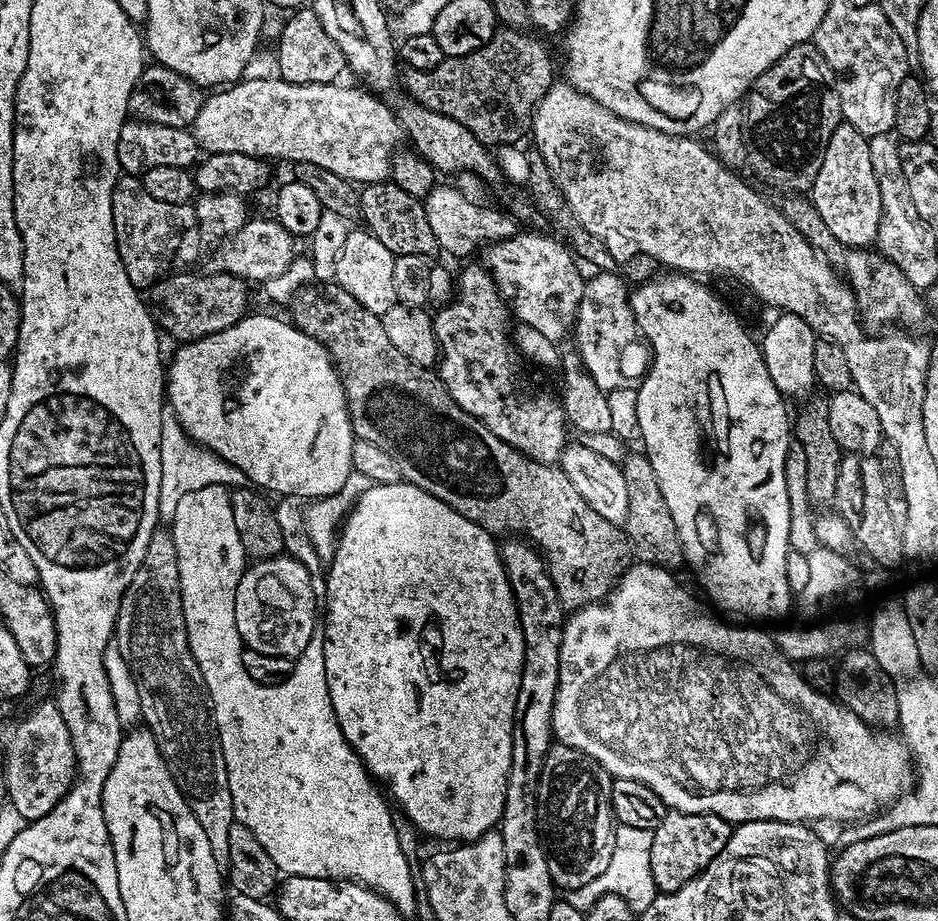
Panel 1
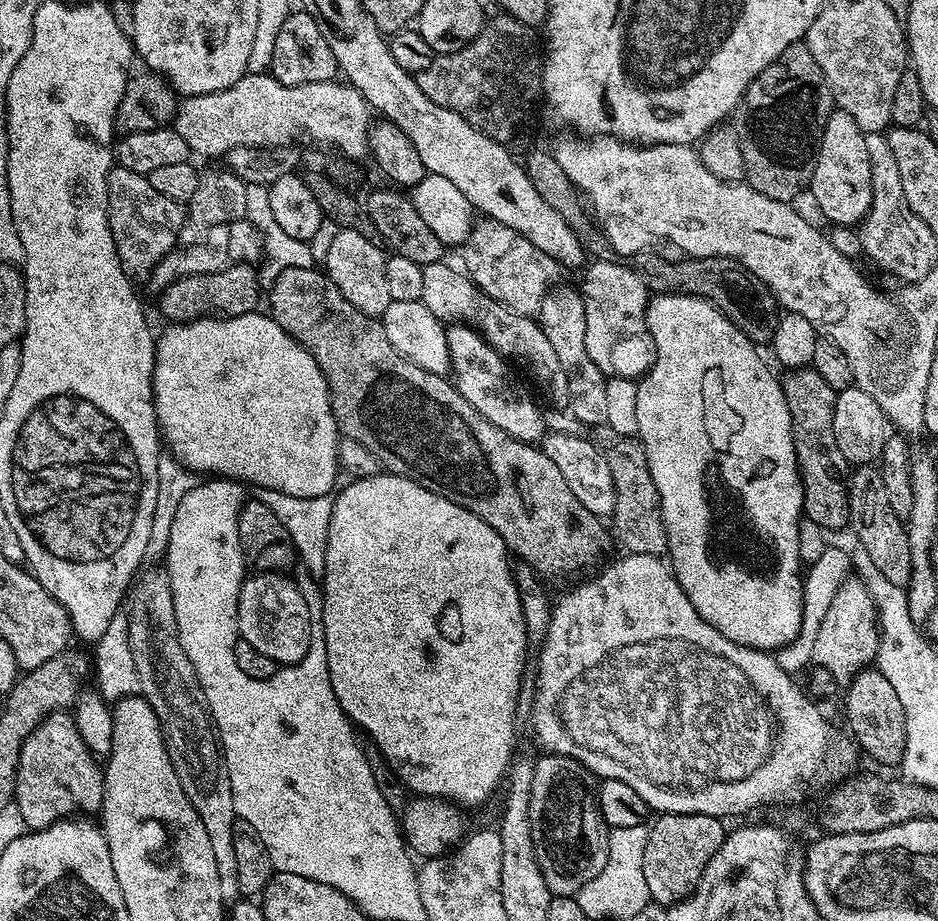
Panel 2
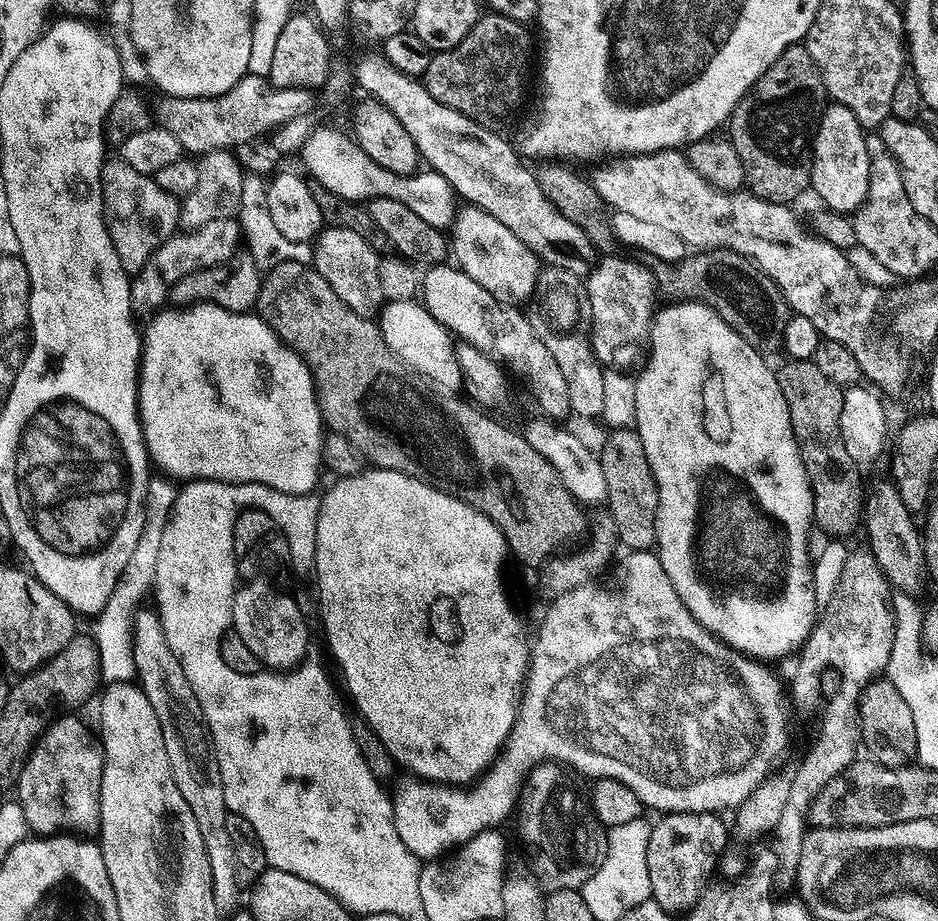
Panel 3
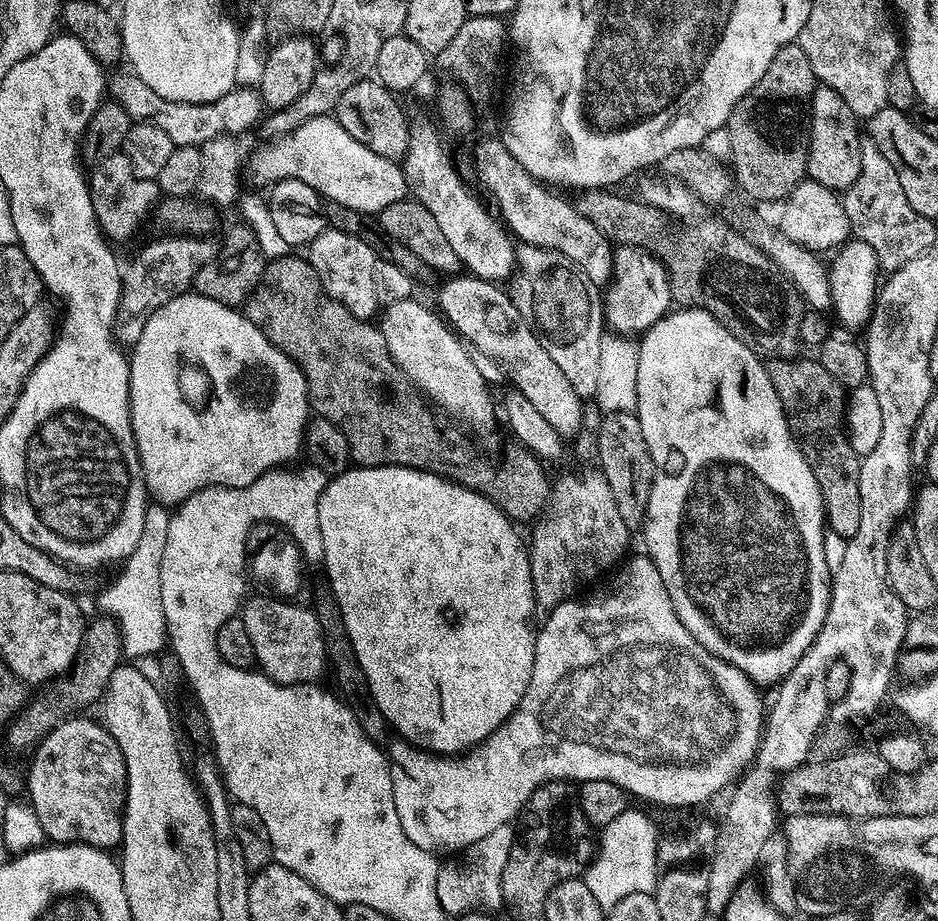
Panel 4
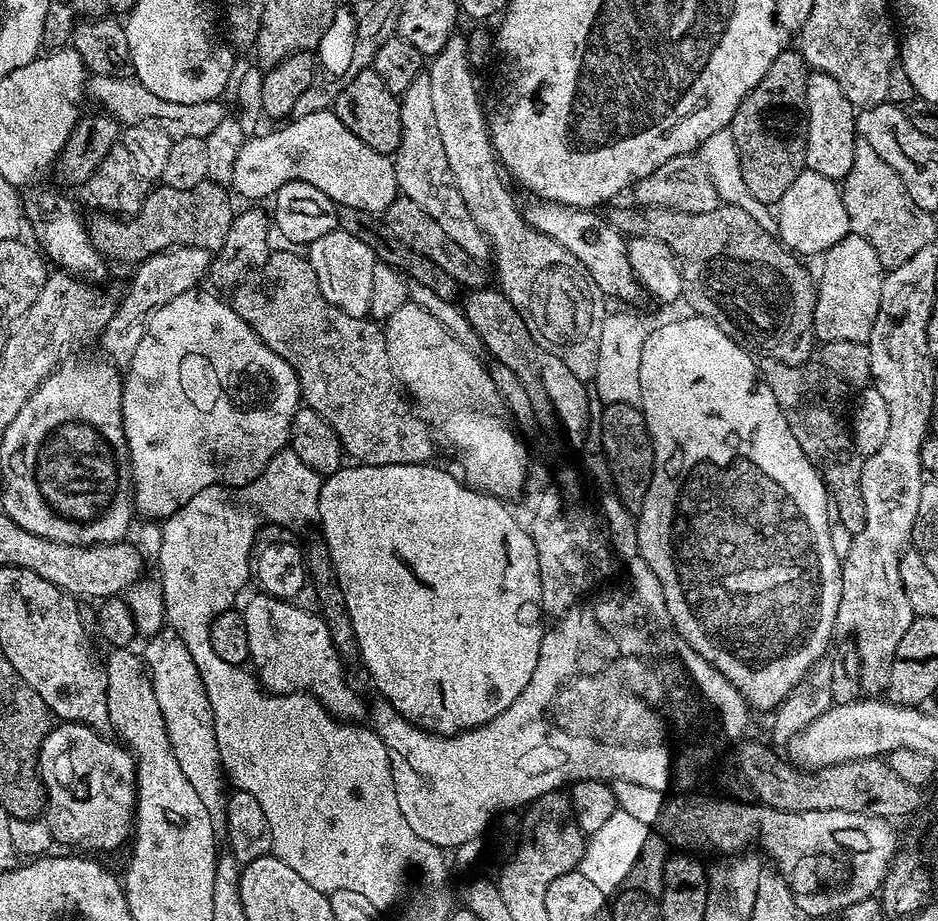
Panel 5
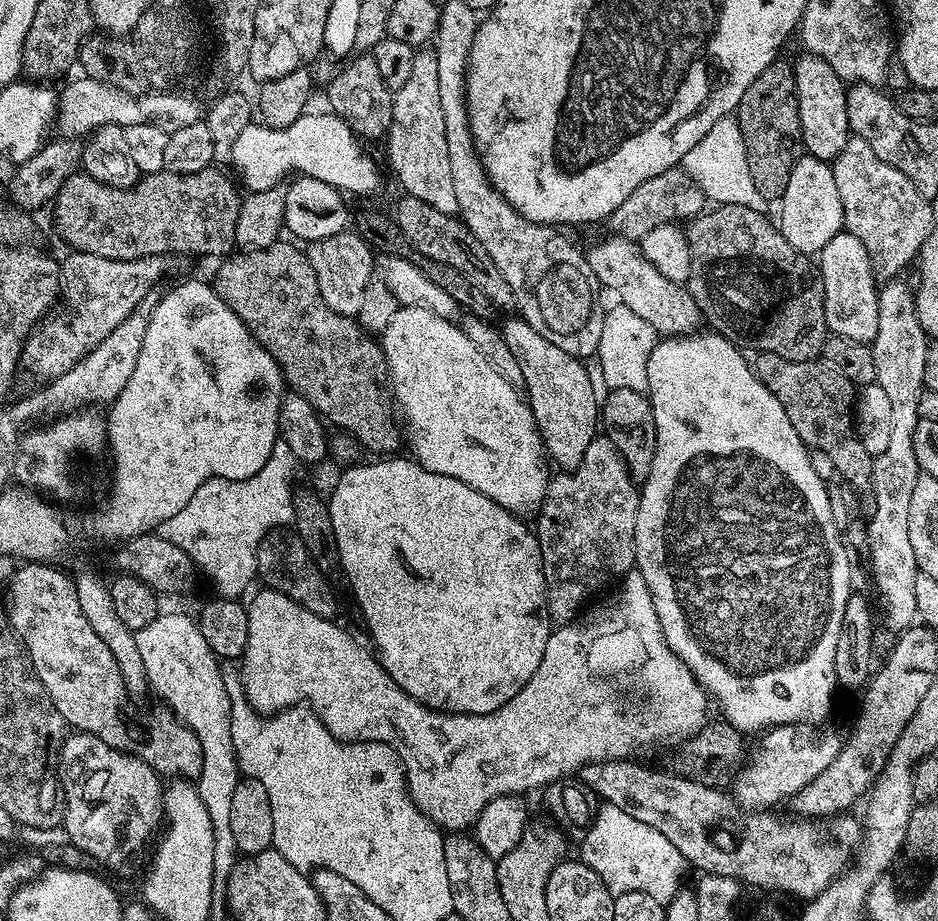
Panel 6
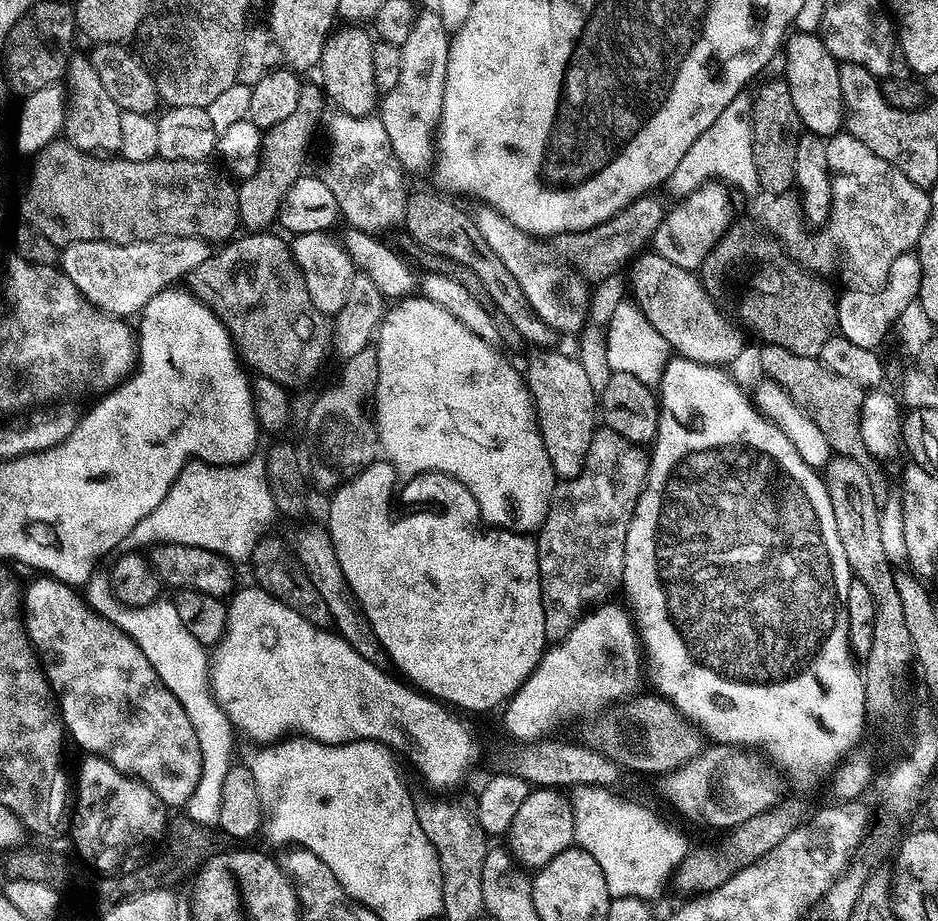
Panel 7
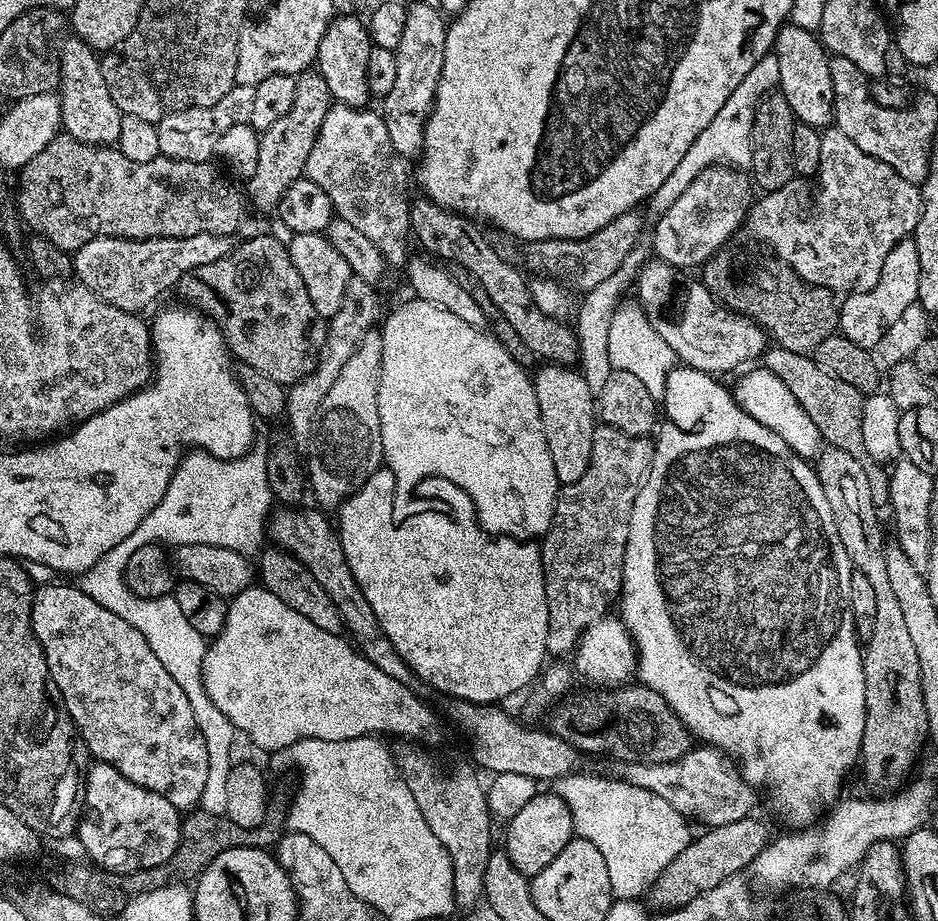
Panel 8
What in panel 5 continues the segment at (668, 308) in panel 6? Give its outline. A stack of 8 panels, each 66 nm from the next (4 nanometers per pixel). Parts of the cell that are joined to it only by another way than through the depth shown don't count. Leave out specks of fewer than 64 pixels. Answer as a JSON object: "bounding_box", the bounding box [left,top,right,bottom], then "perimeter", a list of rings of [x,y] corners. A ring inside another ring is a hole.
{"bounding_box":[522,198,642,300],"perimeter":[[[535,198],[527,202],[529,204],[524,204],[522,208],[526,223],[534,226],[534,230],[554,238],[554,242],[566,246],[566,250],[570,250],[570,254],[574,254],[574,258],[578,258],[578,262],[586,266],[590,278],[598,286],[598,290],[604,292],[605,297],[636,300],[642,296],[640,282],[630,266],[628,240],[605,217],[603,220],[599,211],[570,208],[565,204],[551,204],[549,200]]]}

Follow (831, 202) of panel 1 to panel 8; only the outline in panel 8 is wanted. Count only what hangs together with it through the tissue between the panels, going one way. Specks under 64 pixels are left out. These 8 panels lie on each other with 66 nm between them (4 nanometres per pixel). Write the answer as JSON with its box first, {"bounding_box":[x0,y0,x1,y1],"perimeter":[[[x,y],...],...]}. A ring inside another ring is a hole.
{"bounding_box":[774,23,834,130],"perimeter":[[[785,23],[778,30],[774,55],[778,62],[778,90],[790,102],[790,110],[797,121],[811,128],[824,130],[833,123],[834,86],[830,80],[829,53],[822,47],[815,31]],[[828,124],[828,125],[827,125]]]}

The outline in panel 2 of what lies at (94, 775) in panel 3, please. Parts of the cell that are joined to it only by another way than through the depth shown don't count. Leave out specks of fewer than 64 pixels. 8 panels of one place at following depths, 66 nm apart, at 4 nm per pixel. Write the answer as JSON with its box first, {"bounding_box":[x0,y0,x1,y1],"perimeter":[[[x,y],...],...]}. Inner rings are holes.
{"bounding_box":[14,711,104,830],"perimeter":[[[71,711],[51,712],[20,747],[14,802],[21,810],[28,830],[48,828],[60,820],[75,817],[77,814],[101,811],[104,803],[104,769],[101,761],[86,746],[76,725],[76,717]]]}

